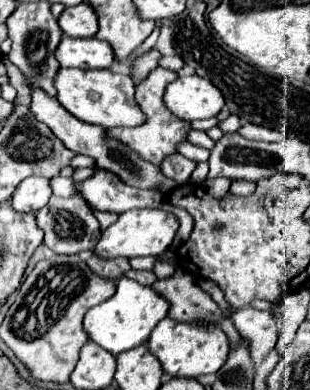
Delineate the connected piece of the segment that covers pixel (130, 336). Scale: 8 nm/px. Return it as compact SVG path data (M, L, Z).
M123 277L117 281L117 293L105 303L93 307L85 315L83 327L91 341L95 341L113 355L119 355L121 351L129 351L133 347L143 345L149 339L155 325L167 317L169 307L171 307L169 301L161 297L153 287L145 287L131 281L129 277Z

